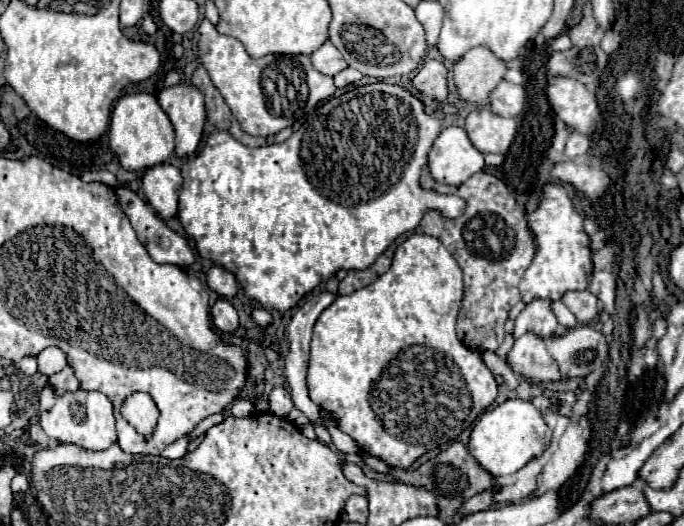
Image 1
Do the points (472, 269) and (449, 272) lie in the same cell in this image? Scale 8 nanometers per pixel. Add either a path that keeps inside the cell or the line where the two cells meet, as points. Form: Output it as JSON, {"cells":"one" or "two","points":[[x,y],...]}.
{"cells":"two","points":[[414,233],[428,234],[438,238],[443,243],[443,246],[453,255],[453,258],[457,260],[459,268],[463,271],[464,296],[456,327]]}

